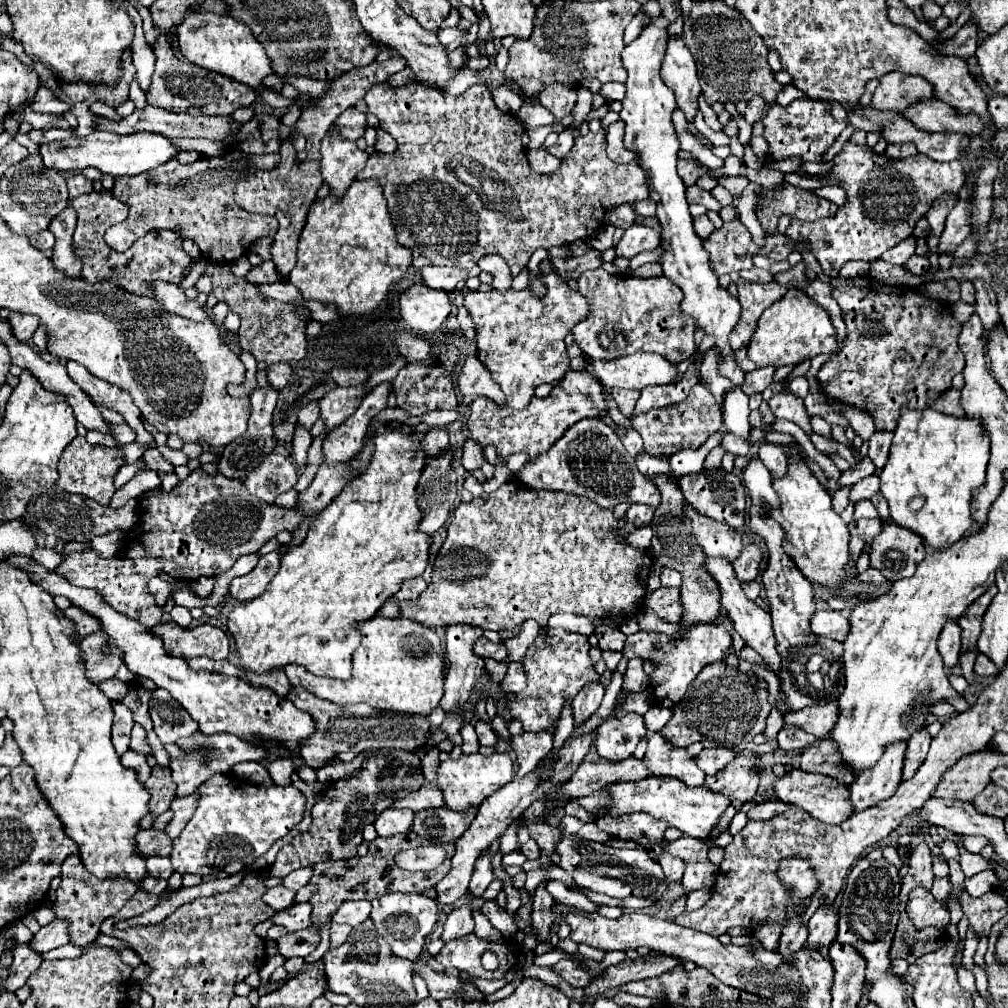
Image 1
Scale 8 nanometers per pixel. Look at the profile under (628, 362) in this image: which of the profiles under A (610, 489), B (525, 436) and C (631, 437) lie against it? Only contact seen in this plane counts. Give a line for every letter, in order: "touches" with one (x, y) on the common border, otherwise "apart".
A: apart
B: touches (598, 378)
C: apart

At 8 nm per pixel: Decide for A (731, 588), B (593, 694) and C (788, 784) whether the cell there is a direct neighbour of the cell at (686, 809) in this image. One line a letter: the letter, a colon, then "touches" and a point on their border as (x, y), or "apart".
A: apart
B: apart
C: apart

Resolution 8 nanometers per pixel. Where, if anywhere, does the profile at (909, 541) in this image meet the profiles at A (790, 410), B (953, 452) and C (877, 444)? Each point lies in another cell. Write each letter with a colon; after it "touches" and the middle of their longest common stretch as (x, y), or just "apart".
A: apart
B: touches (911, 531)
C: apart

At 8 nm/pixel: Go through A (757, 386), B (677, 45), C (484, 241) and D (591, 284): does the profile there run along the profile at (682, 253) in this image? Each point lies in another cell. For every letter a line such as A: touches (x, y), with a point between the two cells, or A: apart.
A: touches (741, 386)
B: touches (663, 78)
C: touches (645, 179)
D: touches (682, 298)

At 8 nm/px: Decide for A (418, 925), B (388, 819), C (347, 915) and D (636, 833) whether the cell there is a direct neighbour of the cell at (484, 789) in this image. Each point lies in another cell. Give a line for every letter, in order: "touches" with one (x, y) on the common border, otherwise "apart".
A: apart
B: apart
C: apart
D: apart

